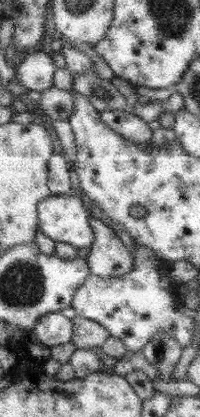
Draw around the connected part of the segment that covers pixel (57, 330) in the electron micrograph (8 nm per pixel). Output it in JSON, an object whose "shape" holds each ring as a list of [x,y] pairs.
{"shape":[[[60,312],[50,313],[37,322],[32,332],[45,345],[68,344],[73,342],[74,321]]]}

